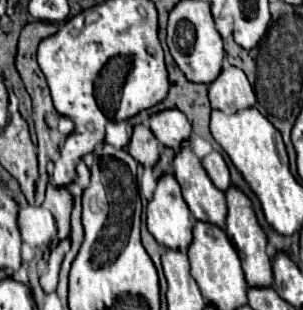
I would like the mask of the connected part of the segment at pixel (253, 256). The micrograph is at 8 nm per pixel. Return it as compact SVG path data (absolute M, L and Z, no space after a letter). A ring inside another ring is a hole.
M230 185L230 189L226 191L226 205L228 205L226 233L240 253L242 269L244 269L248 285L250 287L270 287L272 285L272 265L270 265L270 257L266 253L266 233L256 219L256 213L252 209L252 201L236 185Z

